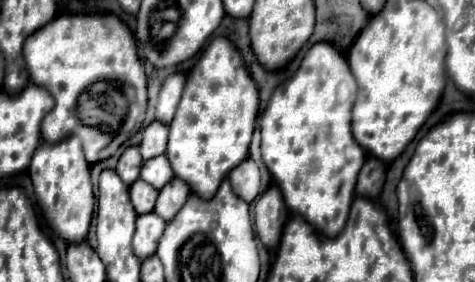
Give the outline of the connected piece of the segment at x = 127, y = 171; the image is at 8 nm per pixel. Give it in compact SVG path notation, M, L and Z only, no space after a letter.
M128 146L118 160L116 168L118 176L124 180L126 186L130 186L140 178L140 168L142 168L142 156L138 152L138 146Z

